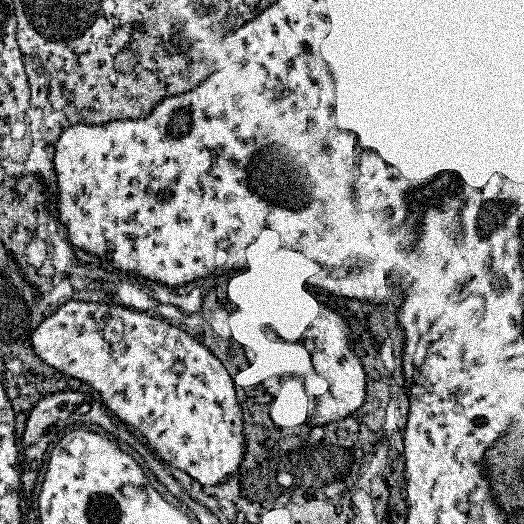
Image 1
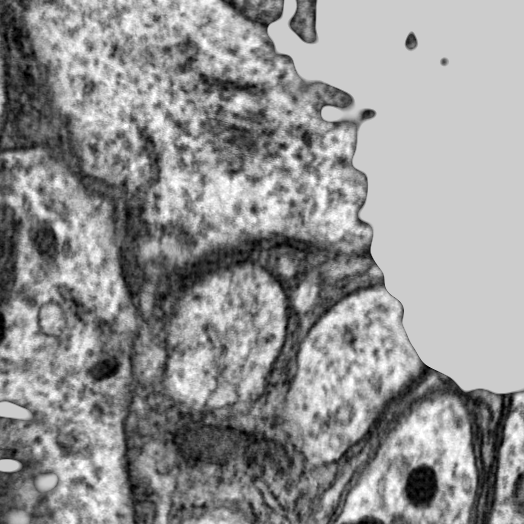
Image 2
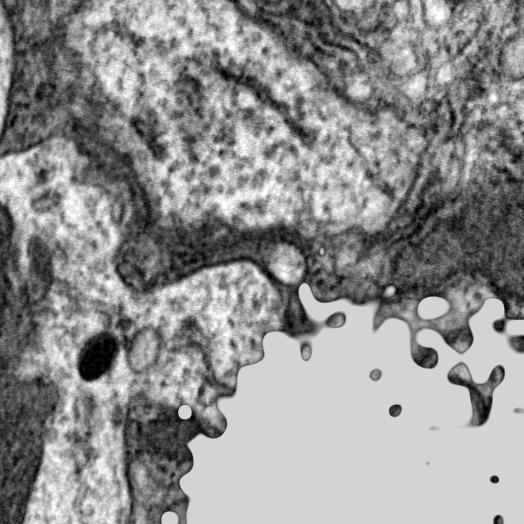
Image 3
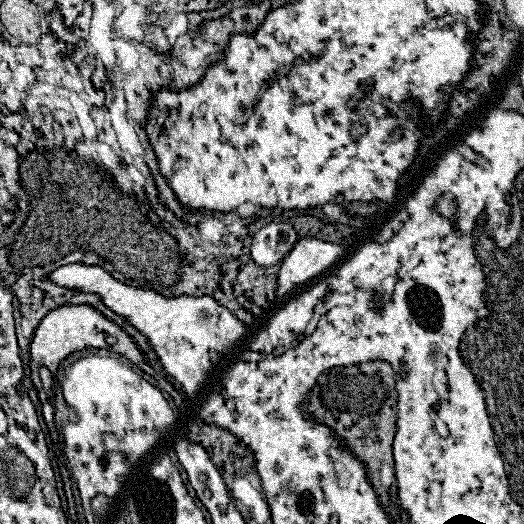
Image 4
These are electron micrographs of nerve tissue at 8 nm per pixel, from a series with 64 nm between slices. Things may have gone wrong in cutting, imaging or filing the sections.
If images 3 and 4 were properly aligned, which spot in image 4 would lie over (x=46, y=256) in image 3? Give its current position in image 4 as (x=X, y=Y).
(x=475, y=214)

